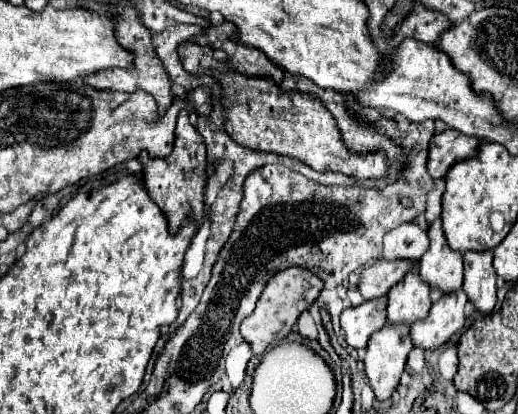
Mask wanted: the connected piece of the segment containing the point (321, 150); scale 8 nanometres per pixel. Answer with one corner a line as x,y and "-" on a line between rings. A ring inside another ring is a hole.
232,23
210,25
204,31
202,39
206,39
212,47
218,47
218,49
202,47
198,43
182,43
178,47
182,65
186,71
206,73
222,83
224,109
226,109
226,133
234,141
250,149
272,151
278,155
300,159
316,171
338,171
356,179
388,177
390,163
384,151
370,151
366,155
350,151
330,111
326,111
326,107
322,107
322,103
318,103
318,99
314,99
312,95
302,95
300,91
282,91
276,85
284,79
282,67
272,63
262,51
248,49
236,39
232,39
234,35
236,35
236,29
232,27
-
220,49
228,51
232,69
226,61
226,53
-
248,75
258,75
258,77
248,77

